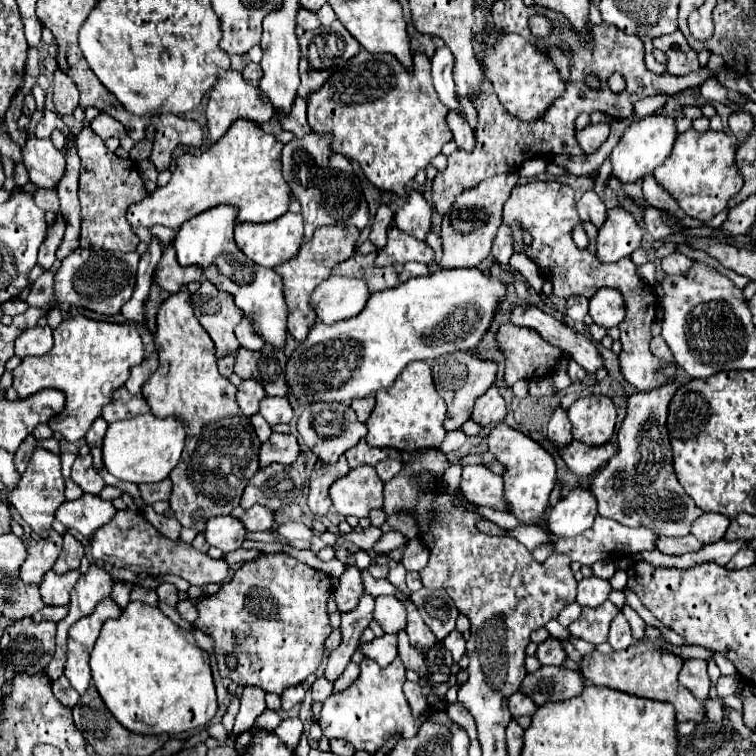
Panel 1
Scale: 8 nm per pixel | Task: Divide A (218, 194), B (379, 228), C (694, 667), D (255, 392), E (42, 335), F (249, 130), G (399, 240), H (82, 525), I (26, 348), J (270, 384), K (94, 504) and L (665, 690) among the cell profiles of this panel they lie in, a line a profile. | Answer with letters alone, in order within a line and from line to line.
A F
B
C
D
E I
G
H K
J
L

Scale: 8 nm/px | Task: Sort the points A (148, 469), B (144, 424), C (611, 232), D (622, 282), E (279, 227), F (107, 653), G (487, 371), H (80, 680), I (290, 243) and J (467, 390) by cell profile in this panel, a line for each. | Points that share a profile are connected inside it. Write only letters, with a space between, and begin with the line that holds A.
A B
C
D
E I
F
G J
H

